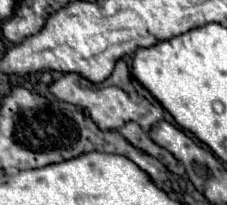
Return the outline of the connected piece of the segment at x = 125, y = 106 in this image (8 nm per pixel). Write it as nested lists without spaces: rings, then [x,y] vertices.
[[[68,73],[64,77],[60,77],[58,81],[54,81],[50,87],[50,93],[60,99],[60,101],[66,101],[70,105],[76,105],[76,107],[82,107],[90,113],[92,121],[102,129],[102,131],[118,131],[126,121],[136,121],[140,127],[142,127],[142,117],[148,117],[148,109],[146,105],[138,105],[138,103],[132,103],[132,99],[120,89],[120,87],[82,87],[76,83],[76,75]]]

